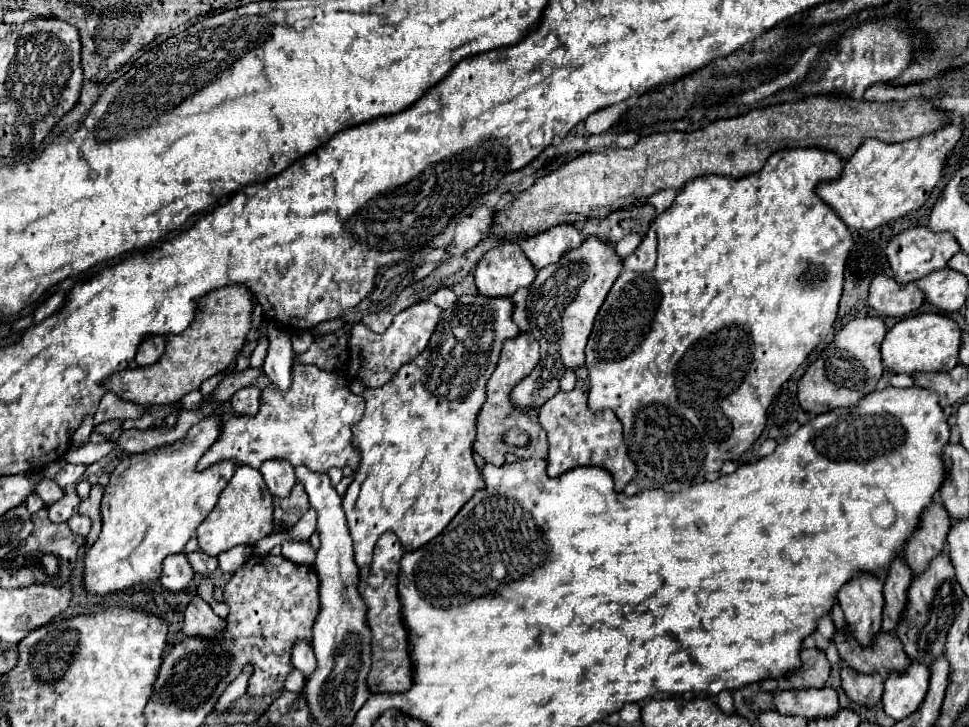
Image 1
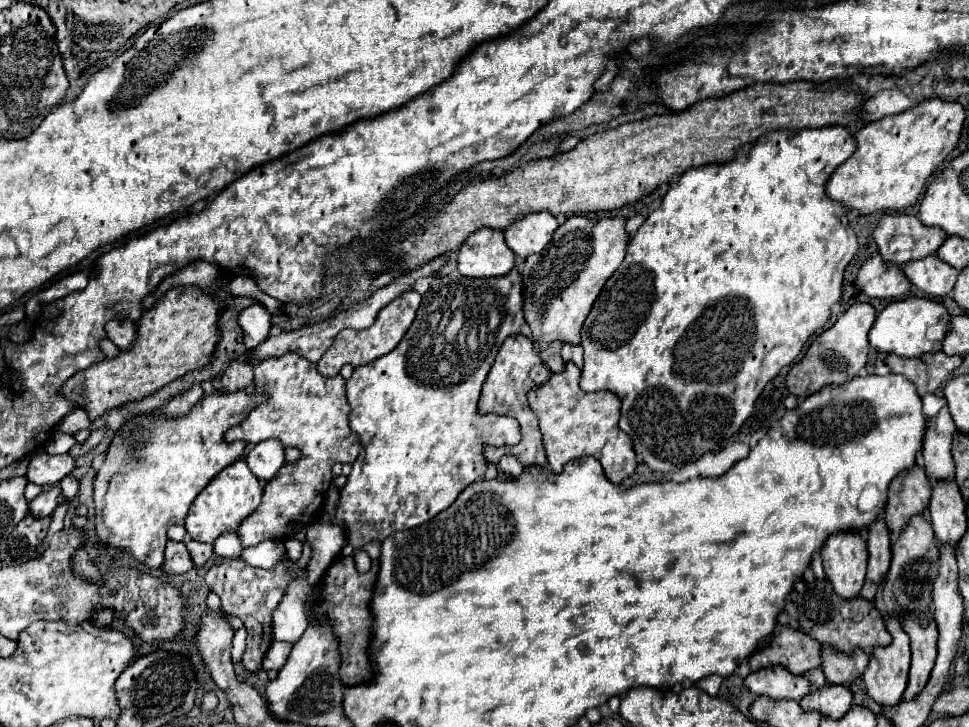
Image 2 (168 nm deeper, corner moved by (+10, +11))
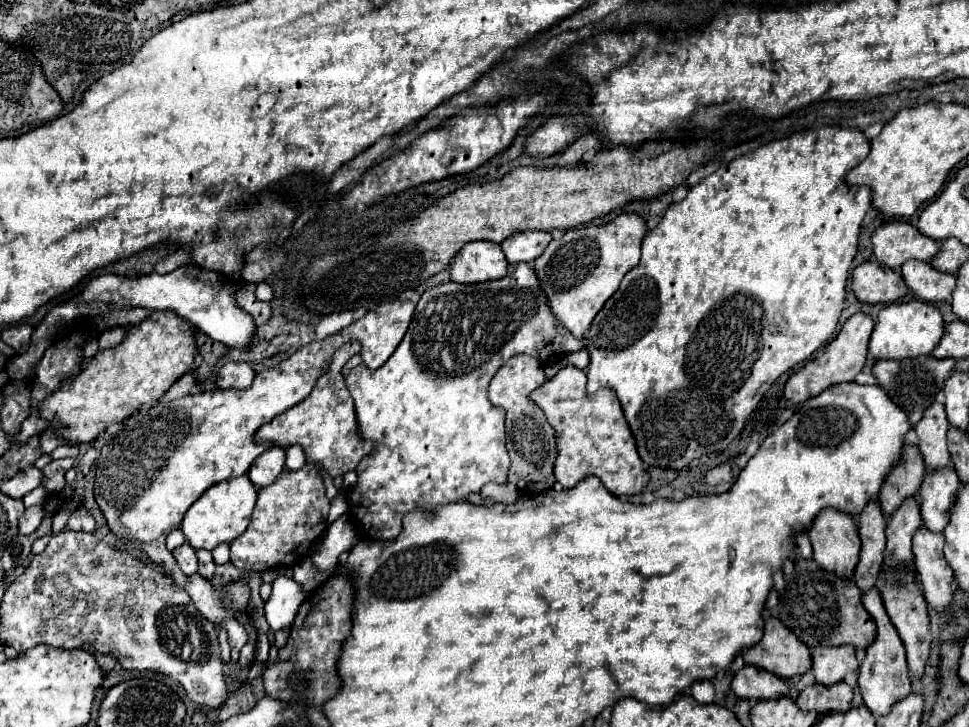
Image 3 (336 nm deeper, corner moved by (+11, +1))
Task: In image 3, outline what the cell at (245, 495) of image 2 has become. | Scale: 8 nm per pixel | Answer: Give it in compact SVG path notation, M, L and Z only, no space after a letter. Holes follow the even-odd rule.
M247 474L241 478L231 478L229 482L215 484L189 508L189 512L185 514L185 518L181 522L181 530L187 538L187 542L195 550L199 550L199 548L213 550L215 546L219 546L223 542L235 540L237 536L241 536L247 530L251 512L255 508L255 500L257 500L257 490Z

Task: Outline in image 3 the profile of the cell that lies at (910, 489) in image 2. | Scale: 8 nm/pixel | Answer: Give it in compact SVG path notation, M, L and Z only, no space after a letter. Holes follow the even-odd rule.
M905 444L901 450L901 460L893 470L887 474L881 490L879 490L879 504L885 512L885 516L891 516L893 510L907 498L913 496L925 476L927 468L923 464L921 452L917 446Z

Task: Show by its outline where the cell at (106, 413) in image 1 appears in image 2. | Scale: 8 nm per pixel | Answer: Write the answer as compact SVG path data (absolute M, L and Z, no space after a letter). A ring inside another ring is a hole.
M76 408L74 412L70 412L60 424L58 424L58 430L62 432L68 432L68 434L76 434L78 430L82 428L90 428L90 418L88 418L88 412L84 408Z

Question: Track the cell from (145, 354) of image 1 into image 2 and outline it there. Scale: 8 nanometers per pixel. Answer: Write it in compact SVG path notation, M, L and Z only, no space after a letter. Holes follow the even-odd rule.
M110 320L106 324L106 332L108 332L108 338L120 348L120 350L130 350L132 344L136 342L136 322L132 320Z

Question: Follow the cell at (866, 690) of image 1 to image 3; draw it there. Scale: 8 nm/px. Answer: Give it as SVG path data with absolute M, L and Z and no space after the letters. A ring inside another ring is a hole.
M817 646L811 650L811 660L811 672L823 686L833 686L859 670L853 646Z

